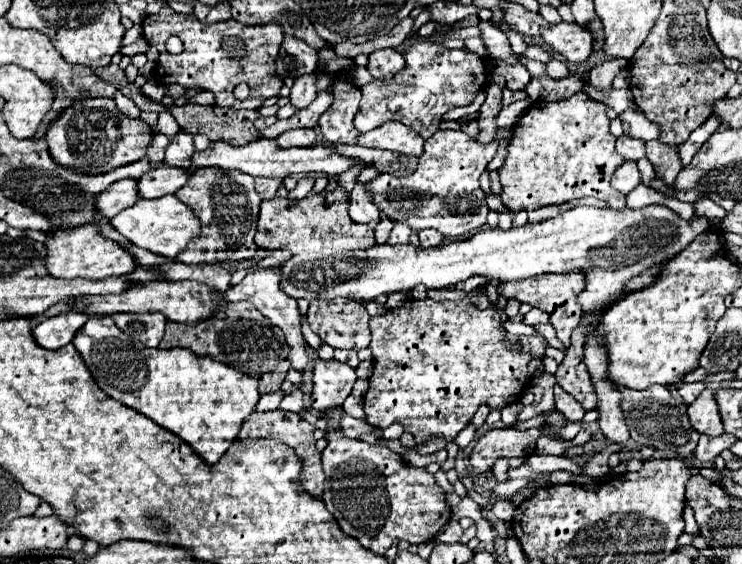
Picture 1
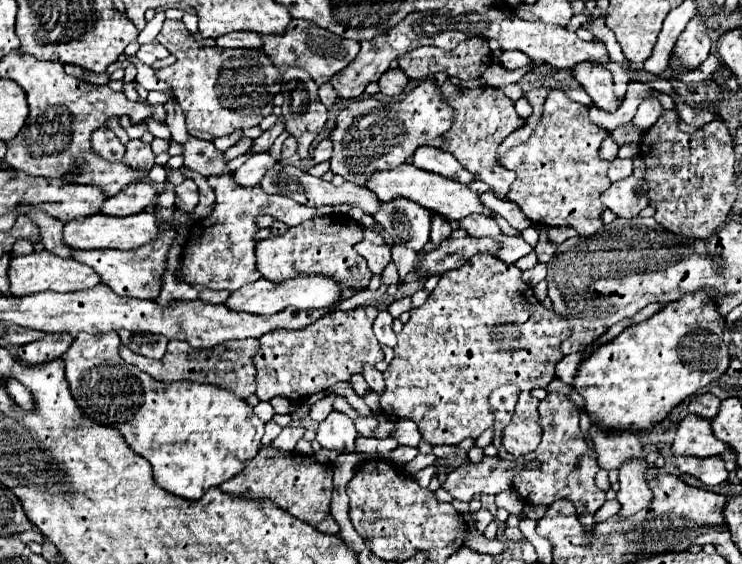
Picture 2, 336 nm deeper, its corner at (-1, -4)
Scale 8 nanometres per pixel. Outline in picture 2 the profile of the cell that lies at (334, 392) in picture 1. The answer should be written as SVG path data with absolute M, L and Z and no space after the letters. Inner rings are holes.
M332 411L326 421L320 423L316 441L322 449L332 449L338 453L358 453L356 451L356 437L358 431L354 429L352 419L348 419L344 413Z

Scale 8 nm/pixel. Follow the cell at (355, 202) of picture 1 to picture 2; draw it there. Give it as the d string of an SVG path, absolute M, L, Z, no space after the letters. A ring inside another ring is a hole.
M372 229L364 231L364 241L356 245L356 251L366 259L368 269L374 275L382 275L382 271L390 263L390 245Z

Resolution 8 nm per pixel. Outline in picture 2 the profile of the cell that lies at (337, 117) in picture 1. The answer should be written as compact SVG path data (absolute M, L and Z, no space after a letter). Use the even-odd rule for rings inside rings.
M324 139L324 141L320 141L318 147L314 149L312 159L314 159L314 163L322 163L322 161L328 161L330 155L332 155L332 141L330 141L330 139Z

